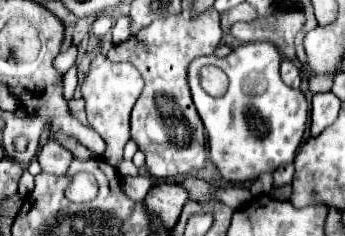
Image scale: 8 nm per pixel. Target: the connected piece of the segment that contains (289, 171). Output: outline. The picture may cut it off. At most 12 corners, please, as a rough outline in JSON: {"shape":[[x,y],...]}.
{"shape":[[284,164],[278,168],[274,178],[274,188],[292,182],[294,166]]}

